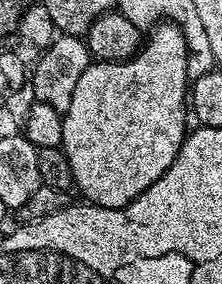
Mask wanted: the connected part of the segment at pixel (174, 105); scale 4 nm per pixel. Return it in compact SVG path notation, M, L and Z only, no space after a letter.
M167 20L156 25L154 29L146 35L145 41L139 47L135 57L127 58L124 62L100 62L92 61L90 66L81 72L81 80L77 80L77 88L73 88L73 100L69 103L69 108L62 115L63 120L63 141L61 148L67 154L69 168L73 168L75 177L74 189L80 190L84 194L86 201L92 206L104 206L105 208L121 208L128 206L145 188L153 185L163 173L171 167L177 152L181 148L184 138L189 133L187 118L189 120L189 79L187 77L187 34L179 31L174 21Z

